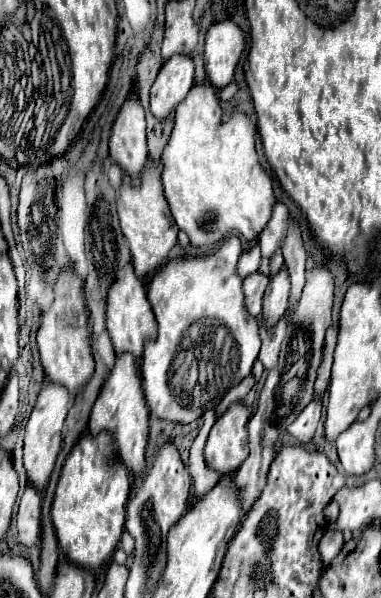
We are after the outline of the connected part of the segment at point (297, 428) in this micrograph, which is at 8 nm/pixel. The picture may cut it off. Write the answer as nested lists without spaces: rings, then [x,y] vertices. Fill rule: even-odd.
[[[314,399],[314,401],[296,417],[296,421],[288,427],[288,431],[290,431],[300,443],[306,445],[306,443],[312,441],[314,431],[316,431],[316,425],[318,425],[318,421],[320,421],[320,409],[322,409],[320,401]]]

